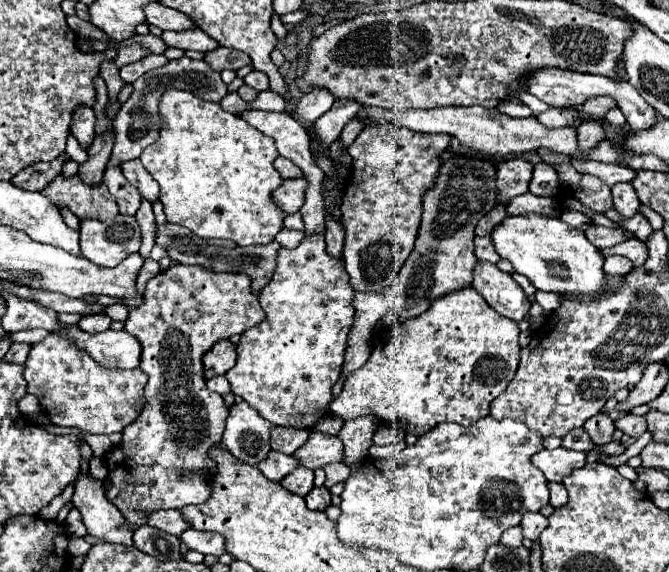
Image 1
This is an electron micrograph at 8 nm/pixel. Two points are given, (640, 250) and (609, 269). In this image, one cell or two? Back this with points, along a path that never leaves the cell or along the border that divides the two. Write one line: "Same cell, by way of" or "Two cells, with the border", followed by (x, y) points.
Two cells, with the border (605, 258), (614, 255), (624, 256), (627, 257), (635, 266)

